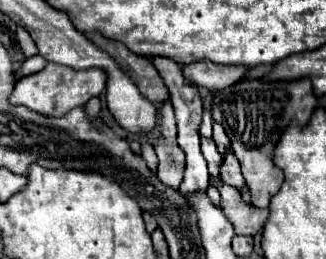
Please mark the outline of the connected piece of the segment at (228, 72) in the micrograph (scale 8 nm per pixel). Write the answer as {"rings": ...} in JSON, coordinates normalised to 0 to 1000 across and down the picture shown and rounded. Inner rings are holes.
{"rings":[[[635,232],[561,255],[561,286],[574,286],[574,309],[635,347],[684,347],[696,332],[715,332],[745,301],[758,301],[764,270],[770,263],[758,255],[678,255]]]}

